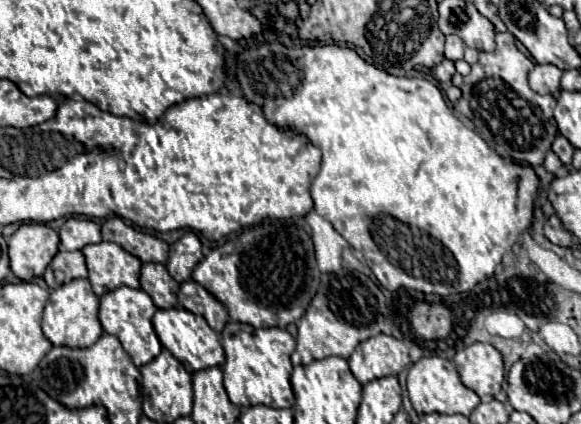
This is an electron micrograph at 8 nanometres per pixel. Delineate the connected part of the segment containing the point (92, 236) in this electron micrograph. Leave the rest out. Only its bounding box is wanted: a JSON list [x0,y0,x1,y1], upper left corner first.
[59,219,101,251]

